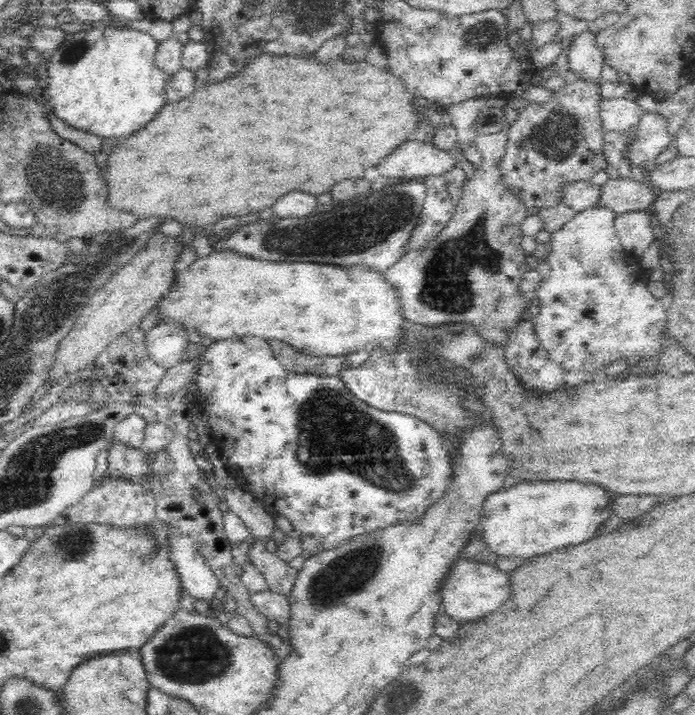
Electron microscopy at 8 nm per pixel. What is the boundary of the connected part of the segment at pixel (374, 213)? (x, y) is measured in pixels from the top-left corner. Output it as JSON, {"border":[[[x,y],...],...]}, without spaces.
{"border":[[[412,179],[403,184],[387,184],[380,190],[373,190],[367,194],[362,204],[342,208],[340,212],[338,210],[329,212],[329,208],[324,208],[324,214],[320,214],[319,210],[308,217],[282,218],[273,215],[268,219],[258,219],[252,223],[235,227],[234,232],[224,240],[214,239],[212,241],[213,252],[242,254],[248,258],[270,262],[315,262],[340,266],[359,264],[384,271],[394,266],[409,251],[408,242],[422,214],[426,196],[427,188],[420,179]]]}

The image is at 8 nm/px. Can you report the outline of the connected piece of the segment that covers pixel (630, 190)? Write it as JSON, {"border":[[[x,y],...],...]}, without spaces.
{"border":[[[628,177],[610,179],[602,185],[600,207],[610,207],[616,214],[647,210],[658,196],[659,189],[648,182]]]}

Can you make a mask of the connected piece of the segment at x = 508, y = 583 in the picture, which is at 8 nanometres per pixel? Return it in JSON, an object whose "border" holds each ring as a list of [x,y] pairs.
{"border":[[[461,558],[452,568],[451,574],[444,580],[440,589],[443,594],[444,613],[463,621],[472,621],[487,617],[496,612],[500,606],[512,600],[512,572],[504,572],[496,568],[495,563],[480,561],[478,559]]]}

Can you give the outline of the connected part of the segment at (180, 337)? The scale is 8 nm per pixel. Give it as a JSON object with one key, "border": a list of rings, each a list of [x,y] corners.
{"border":[[[174,322],[159,323],[147,332],[148,348],[152,359],[167,368],[180,365],[186,348],[190,346],[191,330]]]}

